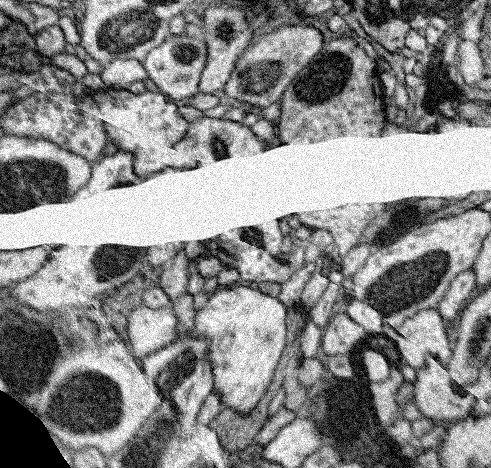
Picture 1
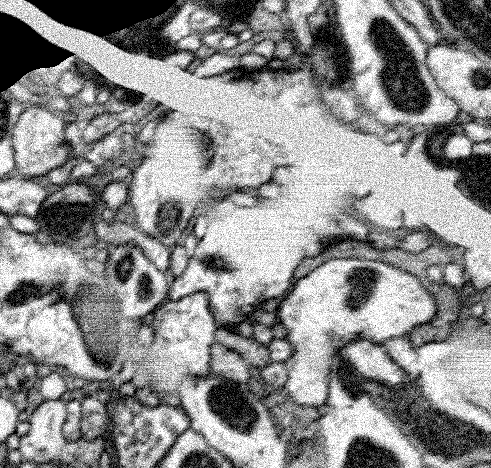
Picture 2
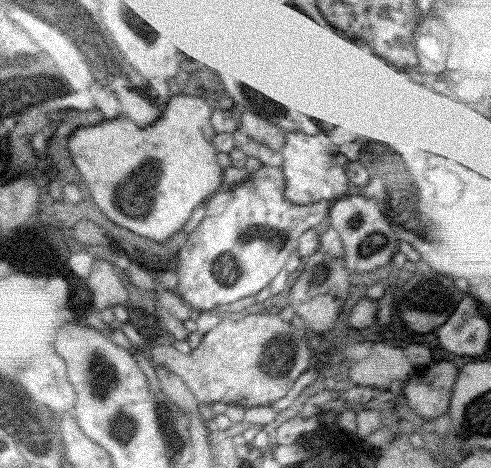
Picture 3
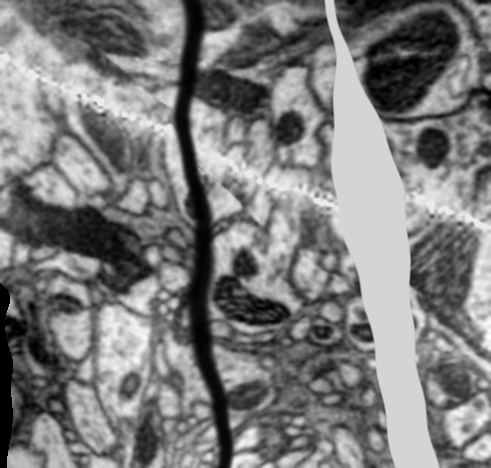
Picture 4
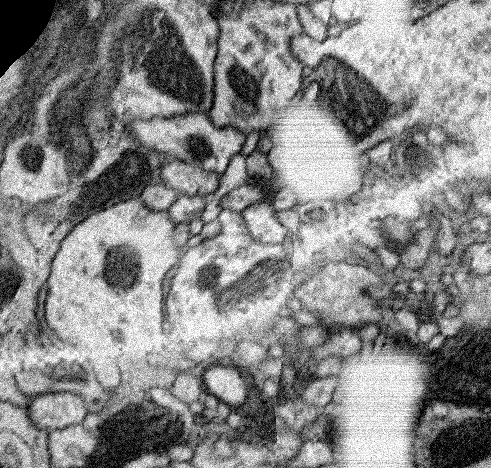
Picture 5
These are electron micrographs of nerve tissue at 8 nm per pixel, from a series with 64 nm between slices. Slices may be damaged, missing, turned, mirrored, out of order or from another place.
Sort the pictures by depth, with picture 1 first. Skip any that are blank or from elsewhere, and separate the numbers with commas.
1, 2, 3, 4, 5

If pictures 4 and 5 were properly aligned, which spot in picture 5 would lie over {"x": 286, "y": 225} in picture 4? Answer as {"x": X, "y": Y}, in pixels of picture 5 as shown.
{"x": 257, "y": 202}

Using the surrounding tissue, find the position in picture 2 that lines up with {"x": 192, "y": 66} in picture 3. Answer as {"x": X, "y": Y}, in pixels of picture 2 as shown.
{"x": 307, "y": 430}

